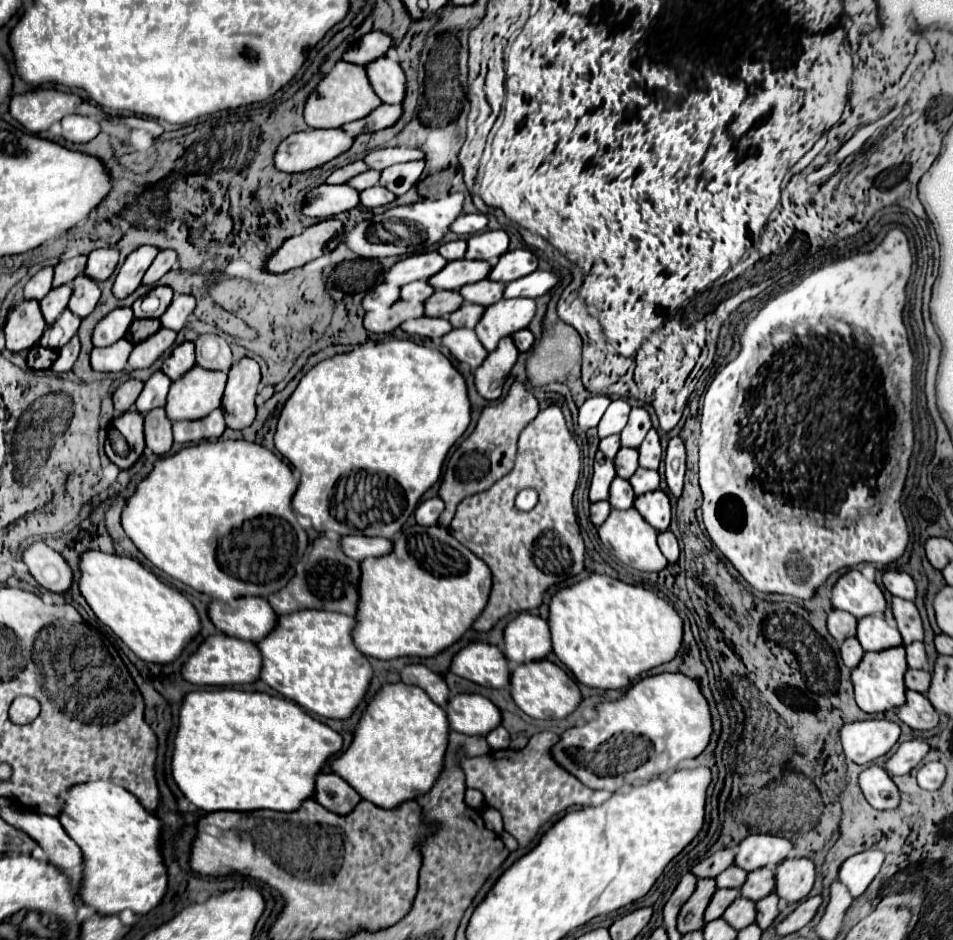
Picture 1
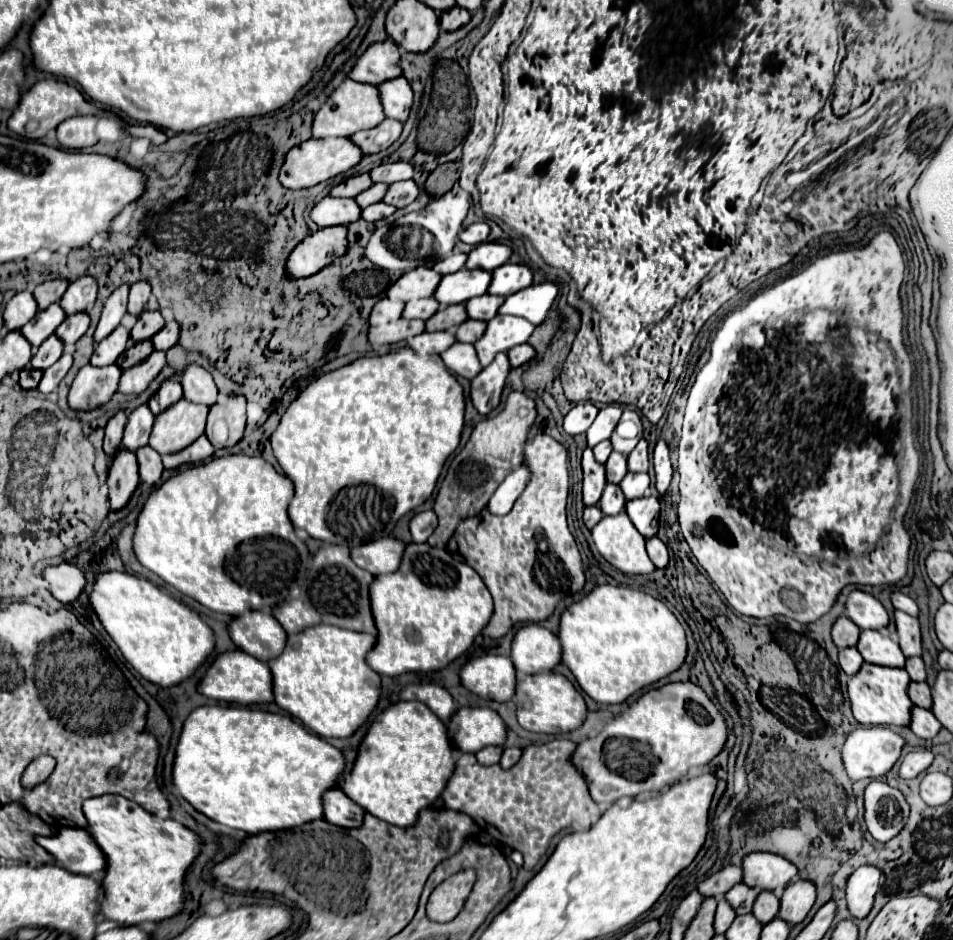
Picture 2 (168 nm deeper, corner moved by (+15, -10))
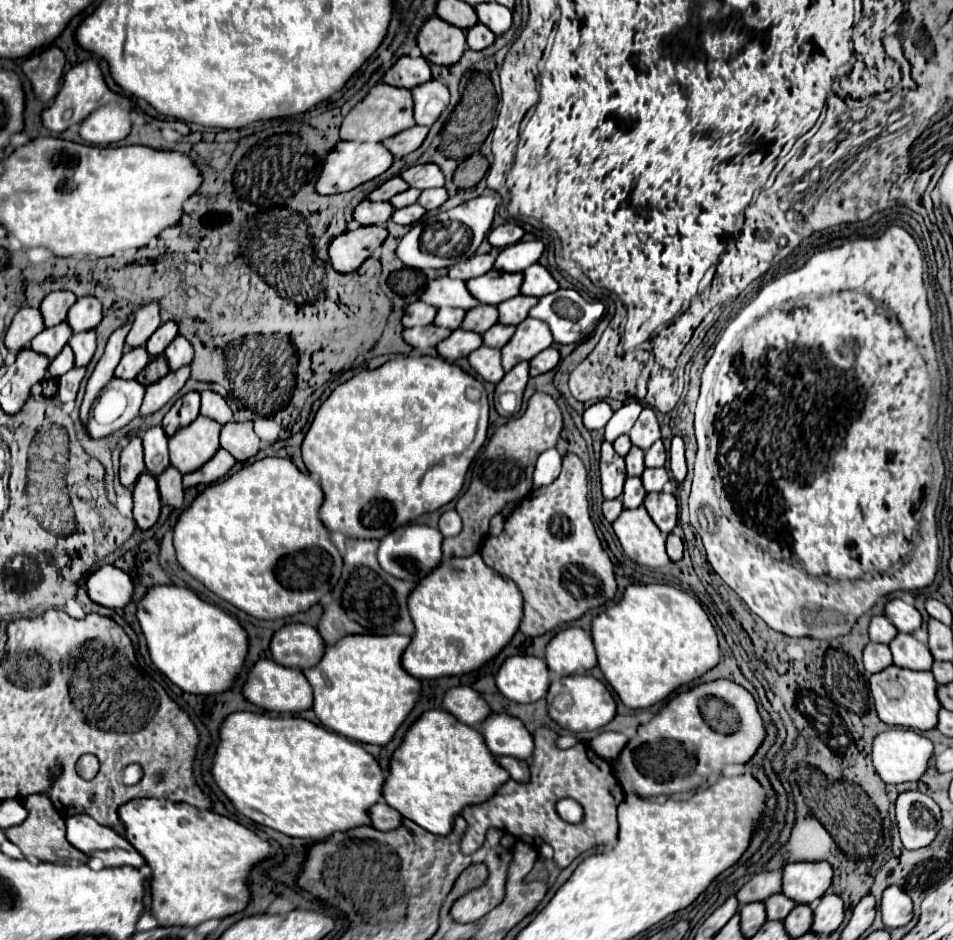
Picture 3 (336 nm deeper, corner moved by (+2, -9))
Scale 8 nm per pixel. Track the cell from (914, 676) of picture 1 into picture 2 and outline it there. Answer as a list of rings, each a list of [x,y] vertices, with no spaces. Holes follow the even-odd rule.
[[[910,682],[908,684],[908,698],[914,702],[914,706],[930,708],[930,704],[932,704],[930,686],[926,682]]]

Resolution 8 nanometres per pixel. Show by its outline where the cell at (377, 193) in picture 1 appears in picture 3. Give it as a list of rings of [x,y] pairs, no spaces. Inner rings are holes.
[[[419,203],[415,205],[409,205],[409,207],[403,207],[403,209],[397,209],[393,213],[393,221],[399,223],[399,225],[413,225],[417,221],[421,221],[421,217],[427,213],[425,207],[421,207]]]

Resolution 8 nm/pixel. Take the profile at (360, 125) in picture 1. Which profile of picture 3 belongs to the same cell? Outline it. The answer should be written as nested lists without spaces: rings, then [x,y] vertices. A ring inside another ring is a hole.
[[[415,125],[415,127],[411,127],[411,129],[401,131],[401,133],[395,135],[395,137],[385,139],[383,145],[395,155],[395,159],[401,159],[401,157],[413,153],[415,149],[419,149],[421,143],[425,141],[427,133],[429,133],[427,127],[419,127],[419,125]]]

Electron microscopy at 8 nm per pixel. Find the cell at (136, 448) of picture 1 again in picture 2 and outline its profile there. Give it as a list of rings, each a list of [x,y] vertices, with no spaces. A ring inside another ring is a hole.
[[[120,448],[108,466],[108,478],[106,478],[112,510],[120,510],[126,506],[128,498],[138,486],[138,480],[140,478],[138,478],[136,454],[126,448]]]

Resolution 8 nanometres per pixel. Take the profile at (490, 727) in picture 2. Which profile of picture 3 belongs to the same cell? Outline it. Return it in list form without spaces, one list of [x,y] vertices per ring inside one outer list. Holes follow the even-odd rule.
[[[493,713],[481,723],[479,731],[483,733],[487,747],[495,757],[507,755],[521,761],[529,761],[533,757],[533,735],[517,717]]]

